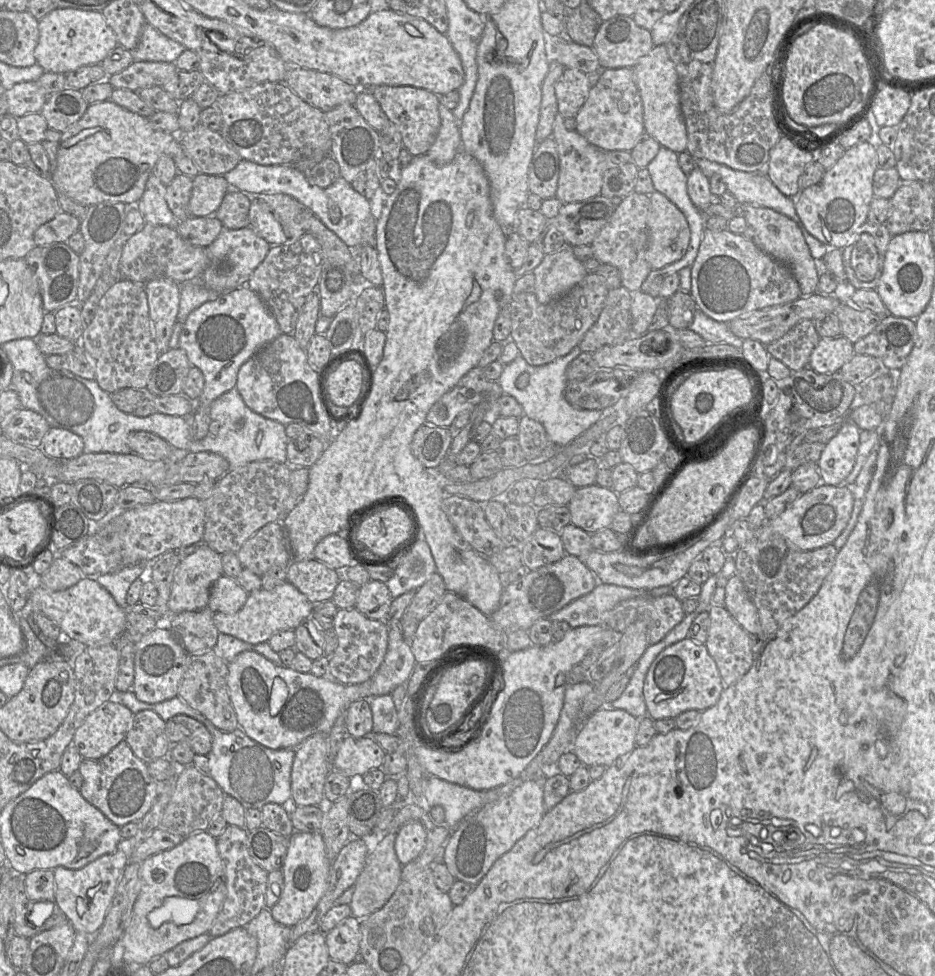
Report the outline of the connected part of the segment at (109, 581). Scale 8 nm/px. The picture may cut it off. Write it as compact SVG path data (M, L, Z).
M137 563L126 566L117 572L99 575L97 582L106 589L116 603L123 609L127 608L126 595L130 585L138 578L144 578L148 572L148 563Z

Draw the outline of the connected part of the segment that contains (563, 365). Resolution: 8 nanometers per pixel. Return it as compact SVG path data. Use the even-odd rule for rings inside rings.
M577 346L567 355L541 366L533 366L526 362L522 355L518 355L504 367L498 383L503 394L514 397L522 406L524 415L538 421L546 430L550 443L564 447L583 434L588 428L602 417L602 410L578 409L570 405L564 397L568 383L566 369L582 351ZM523 373L529 375L528 385L524 389L516 387L516 379Z

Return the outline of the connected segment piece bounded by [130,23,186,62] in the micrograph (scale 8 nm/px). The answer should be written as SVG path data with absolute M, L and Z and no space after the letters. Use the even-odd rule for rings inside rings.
M145 24L137 46L130 50L134 62L174 62L186 50L181 43L167 37L150 24Z

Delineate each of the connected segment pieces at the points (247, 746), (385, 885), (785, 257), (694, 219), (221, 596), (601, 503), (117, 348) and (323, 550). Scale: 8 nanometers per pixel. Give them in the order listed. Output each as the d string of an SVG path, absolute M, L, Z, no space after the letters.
M129 690L116 692L112 700L117 700L134 714L142 710L151 710L157 713L164 721L176 715L186 715L204 724L212 735L212 748L207 754L209 775L227 795L237 799L245 809L261 809L262 806L268 803L282 805L292 798L291 771L295 749L267 748L248 737L240 727L231 732L223 732L178 696L160 703L150 704L140 701L134 692Z
M389 833L370 853L365 866L354 884L354 893L349 906L354 917L361 920L381 909L391 898L402 881L402 865L395 852L397 833Z
M752 205L742 206L742 215L746 219L747 224L753 227L755 231L753 239L755 244L765 253L789 266L799 284L802 296L816 293L820 276L819 266L812 257L799 226L786 215L771 208Z
M662 147L660 148L658 154L655 156L655 158L647 165L647 170L650 174L650 177L652 179L652 183L654 186L655 191L662 193L665 195L673 204L675 204L678 209L684 214L689 228L691 232L690 242L687 249L686 254L679 259L676 262L673 262L663 268L657 269L657 270L651 270L647 278L644 280L644 282L641 285L640 290L644 293L647 293L648 289L651 288L651 285L656 277L658 276L669 276L673 273L678 273L681 269L685 267L691 267L691 265L694 263L698 249L701 243L701 240L703 238L704 230L705 230L705 220L706 217L702 213L701 210L696 208L692 201L690 200L688 193L687 193L687 178L688 175L686 175L680 168L678 163L678 154L674 151Z
M222 575L210 589L207 608L213 613L234 614L244 606L248 595L236 579Z
M597 484L577 488L567 505L571 524L589 534L609 528L615 515L621 511L618 495L613 489Z
M120 279L100 298L96 314L85 326L79 344L95 371L95 381L111 394L124 388L146 390L155 362L160 356L149 317L145 284Z
M343 532L328 535L320 540L314 548L313 558L336 570L356 564L350 556Z

